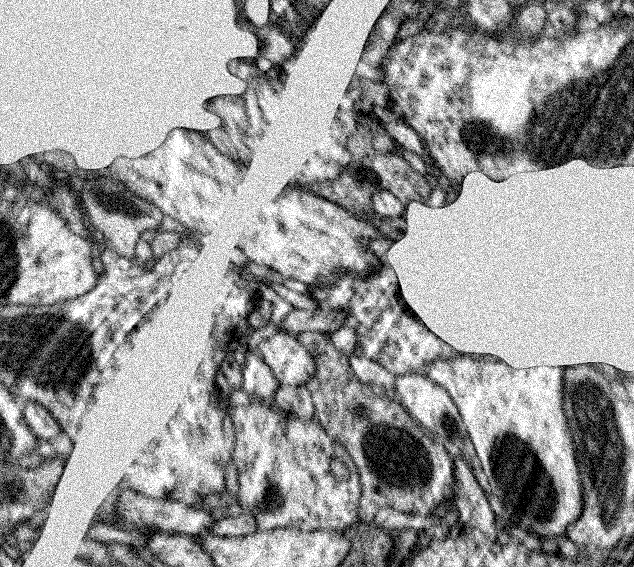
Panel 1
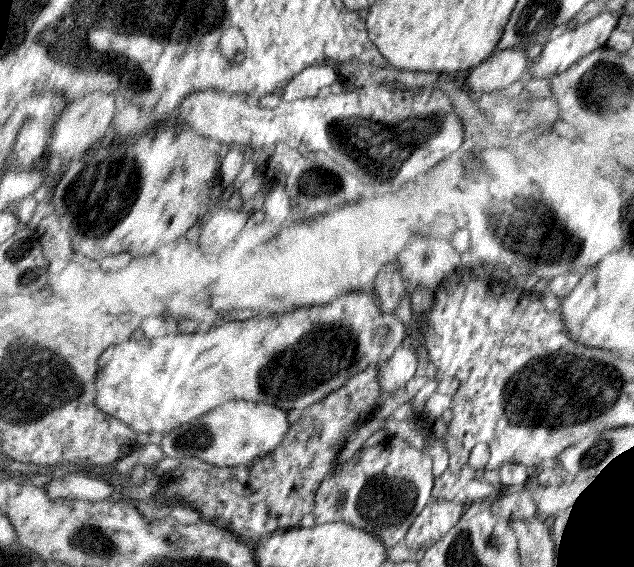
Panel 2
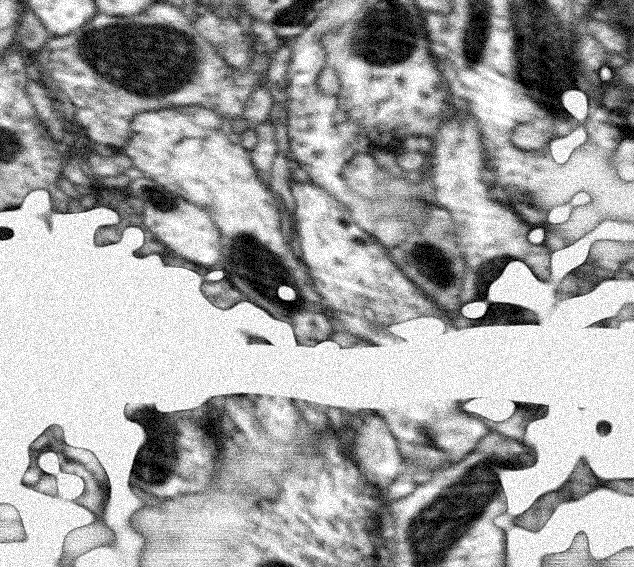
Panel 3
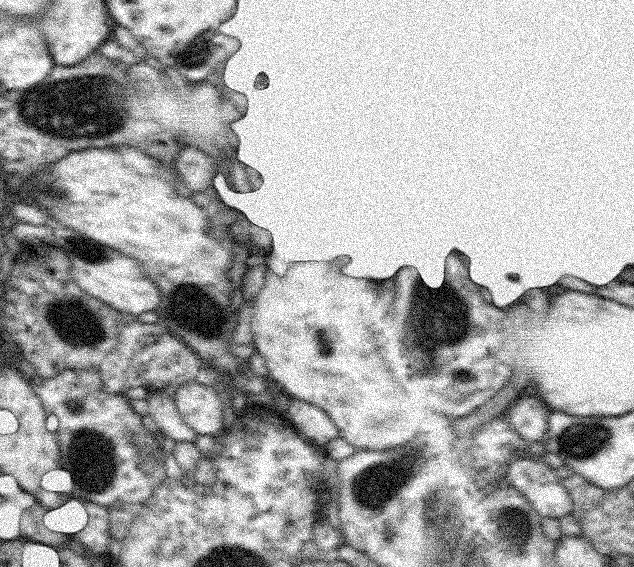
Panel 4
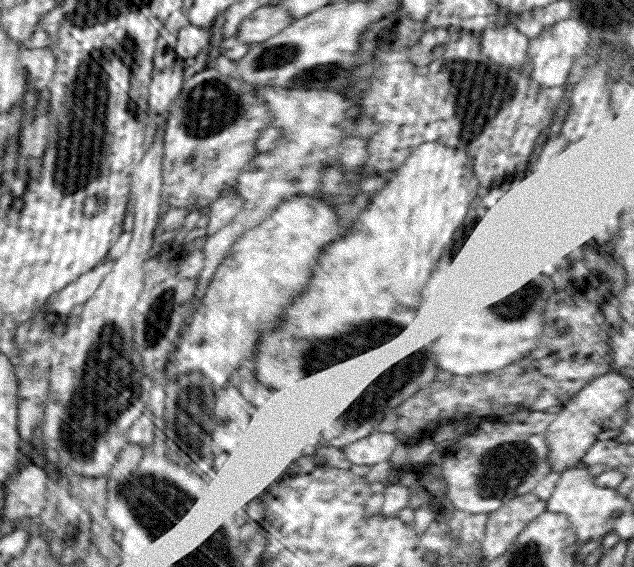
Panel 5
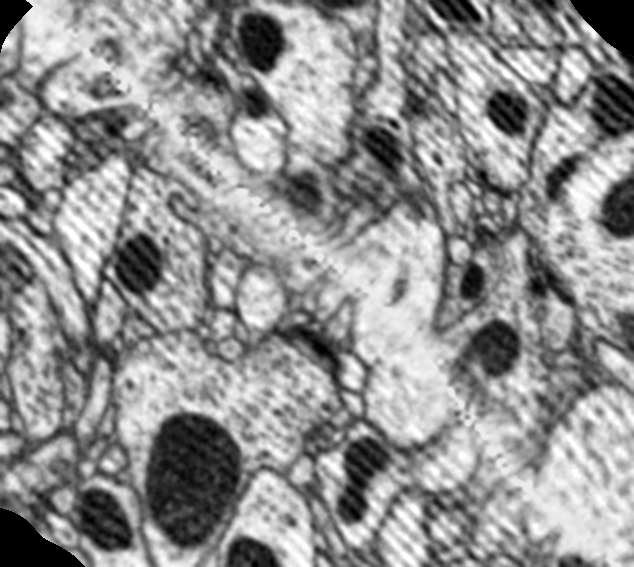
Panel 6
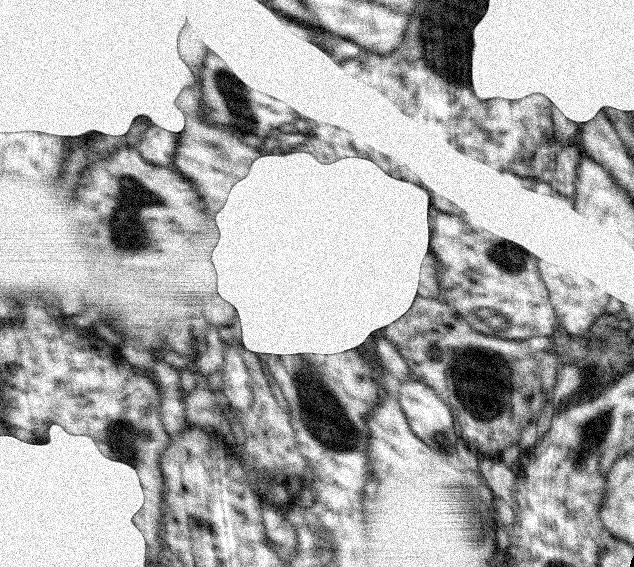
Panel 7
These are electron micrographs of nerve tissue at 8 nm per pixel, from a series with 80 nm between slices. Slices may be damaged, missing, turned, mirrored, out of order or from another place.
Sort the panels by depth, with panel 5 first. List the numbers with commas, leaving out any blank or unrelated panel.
5, 2, 3, 4, 6, 7, 1

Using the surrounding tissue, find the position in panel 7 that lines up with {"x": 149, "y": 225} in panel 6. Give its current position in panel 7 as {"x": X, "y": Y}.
{"x": 515, "y": 290}

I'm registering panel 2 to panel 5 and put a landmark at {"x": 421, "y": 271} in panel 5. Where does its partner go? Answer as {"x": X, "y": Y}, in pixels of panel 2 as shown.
{"x": 218, "y": 398}

